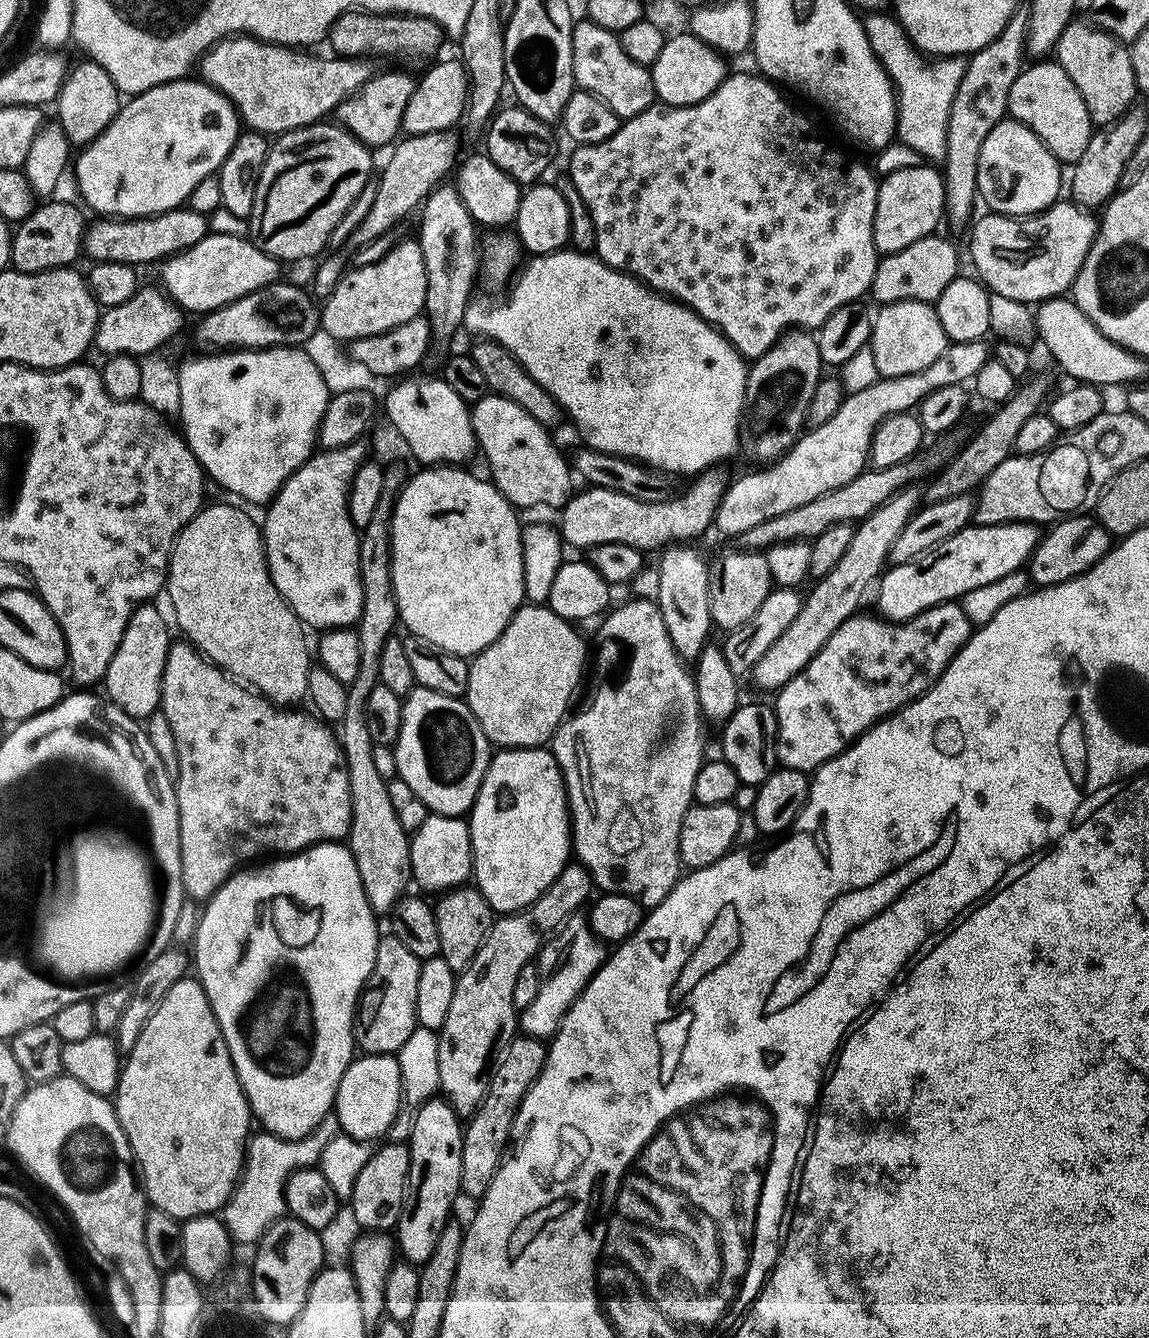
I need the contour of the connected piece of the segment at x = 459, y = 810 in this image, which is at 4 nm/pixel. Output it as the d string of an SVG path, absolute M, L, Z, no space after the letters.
M417 687L404 701L404 725L394 751L399 779L404 780L422 802L426 802L429 813L464 818L471 813L482 790L488 768L492 765L494 745L486 738L482 726L478 726L478 718L474 718L463 699Z

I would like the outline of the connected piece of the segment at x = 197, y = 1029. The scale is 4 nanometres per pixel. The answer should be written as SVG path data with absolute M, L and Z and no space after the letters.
M185 978L180 980L178 986L174 986L174 990L170 990L170 994L166 994L166 998L162 998L162 1006L158 1006L158 1010L154 1014L154 1018L150 1018L146 1030L139 1032L135 1040L136 1045L133 1046L129 1056L127 1053L126 1063L120 1073L120 1087L116 1090L114 1107L116 1117L120 1119L122 1130L132 1144L132 1155L138 1165L139 1175L142 1177L142 1187L146 1193L146 1199L152 1208L162 1210L181 1222L219 1213L224 1205L232 1199L232 1193L236 1191L236 1185L242 1179L250 1137L254 1132L252 1129L254 1117L242 1082L236 1073L234 1062L230 1058L230 1046L226 1046L222 1026L218 1026L218 1018L210 1006L210 998L204 987L201 986L199 979Z

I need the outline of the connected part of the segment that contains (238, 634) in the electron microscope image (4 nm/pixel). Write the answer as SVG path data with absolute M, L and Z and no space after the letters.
M216 504L205 507L197 516L189 522L176 540L175 546L172 548L172 560L168 563L168 582L166 585L166 596L172 599L172 612L176 615L175 627L185 632L187 639L191 641L195 647L201 649L205 656L217 664L223 672L227 672L233 680L239 680L245 687L253 690L264 690L260 688L300 688L307 689L308 676L314 667L314 652L308 649L308 636L305 621L300 620L298 614L288 604L286 598L278 592L274 580L271 578L271 570L268 568L268 556L264 543L264 534L261 525L251 520L245 509L231 508L228 504Z

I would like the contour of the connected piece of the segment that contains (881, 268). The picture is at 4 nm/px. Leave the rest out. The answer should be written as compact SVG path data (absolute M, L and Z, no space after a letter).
M943 235L927 236L922 238L922 242L914 242L914 246L906 250L898 250L898 254L890 254L883 257L874 274L874 282L870 285L870 292L877 300L877 305L897 304L898 302L922 302L935 306L946 294L946 286L954 282L960 275L960 252L948 240L943 240Z

